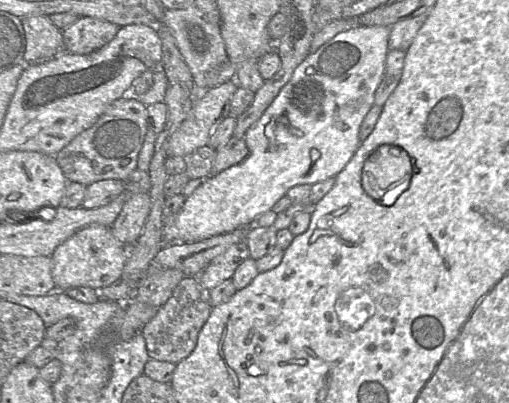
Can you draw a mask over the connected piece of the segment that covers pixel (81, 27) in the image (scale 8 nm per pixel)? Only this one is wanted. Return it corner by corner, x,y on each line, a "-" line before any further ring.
79,17
63,31
64,52
89,54
109,43
117,34
120,26
93,17

